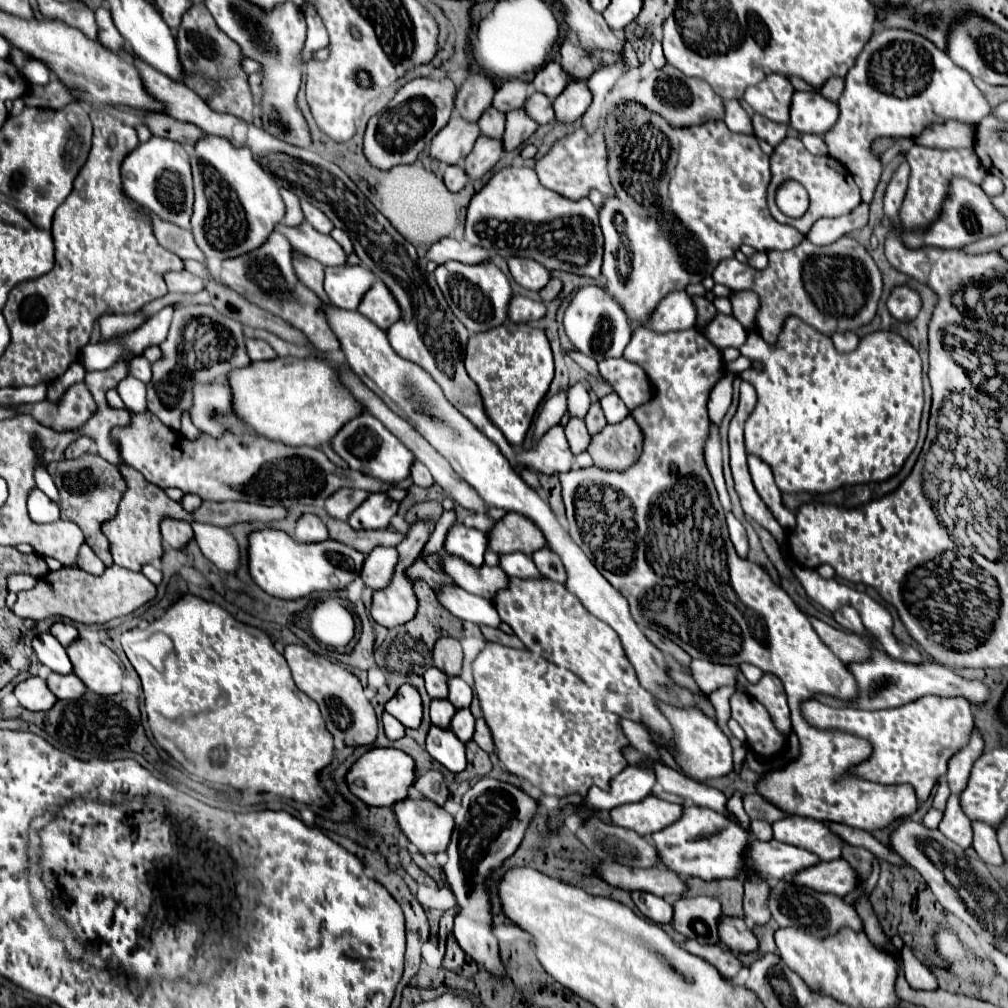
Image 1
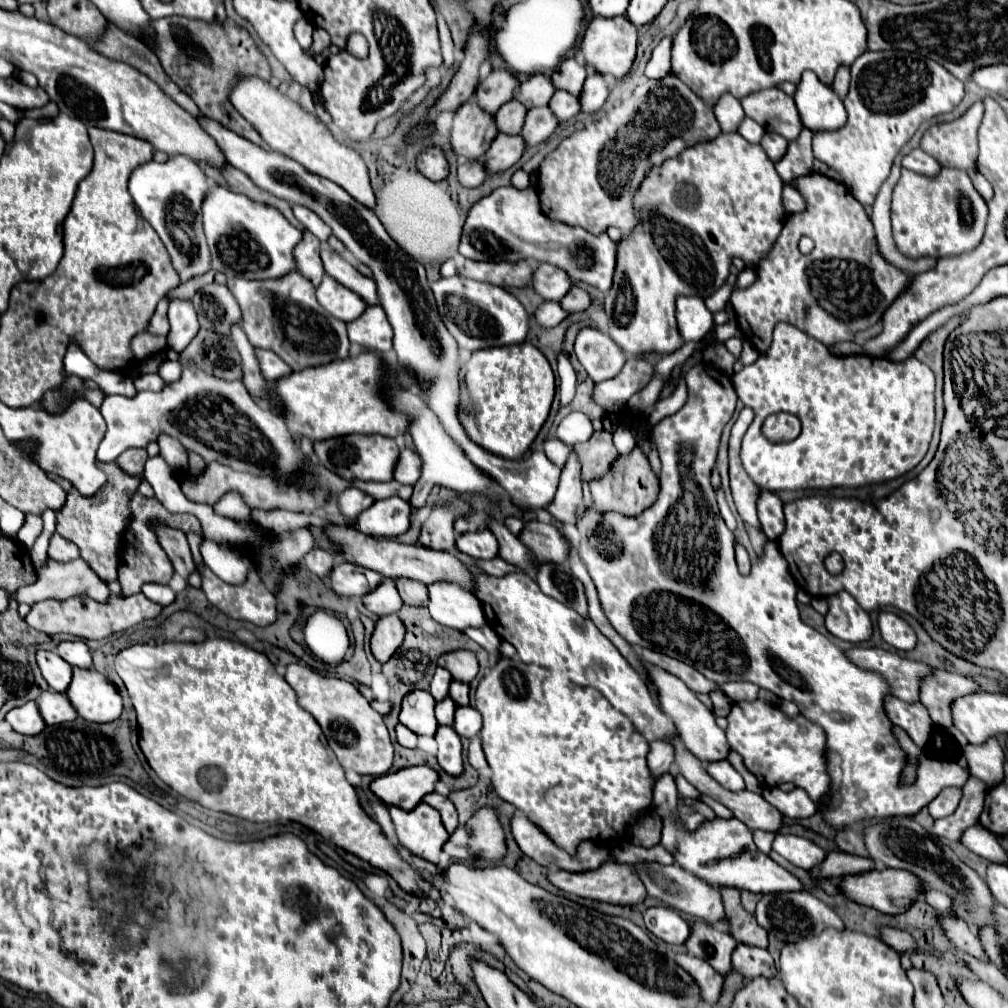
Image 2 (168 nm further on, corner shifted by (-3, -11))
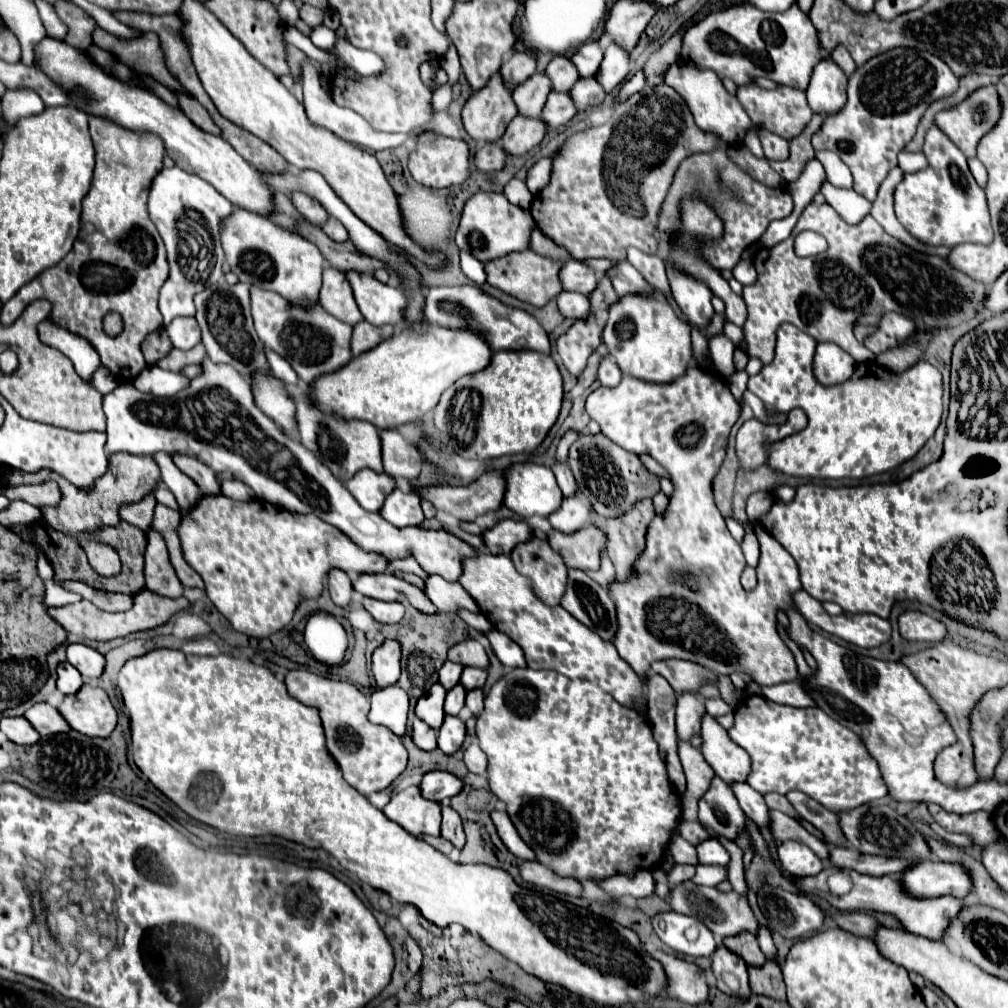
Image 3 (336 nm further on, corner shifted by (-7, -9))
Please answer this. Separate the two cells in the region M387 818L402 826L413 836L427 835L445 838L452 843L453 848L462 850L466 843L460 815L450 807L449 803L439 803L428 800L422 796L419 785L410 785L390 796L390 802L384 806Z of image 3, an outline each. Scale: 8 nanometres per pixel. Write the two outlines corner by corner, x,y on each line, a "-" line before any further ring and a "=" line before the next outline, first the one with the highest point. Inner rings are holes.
410,785
392,794
383,811
388,819
413,836
440,837
441,803
424,798
419,785
=
441,803
441,834
447,842
452,843
453,848
462,850
466,843
460,815
450,807
449,803

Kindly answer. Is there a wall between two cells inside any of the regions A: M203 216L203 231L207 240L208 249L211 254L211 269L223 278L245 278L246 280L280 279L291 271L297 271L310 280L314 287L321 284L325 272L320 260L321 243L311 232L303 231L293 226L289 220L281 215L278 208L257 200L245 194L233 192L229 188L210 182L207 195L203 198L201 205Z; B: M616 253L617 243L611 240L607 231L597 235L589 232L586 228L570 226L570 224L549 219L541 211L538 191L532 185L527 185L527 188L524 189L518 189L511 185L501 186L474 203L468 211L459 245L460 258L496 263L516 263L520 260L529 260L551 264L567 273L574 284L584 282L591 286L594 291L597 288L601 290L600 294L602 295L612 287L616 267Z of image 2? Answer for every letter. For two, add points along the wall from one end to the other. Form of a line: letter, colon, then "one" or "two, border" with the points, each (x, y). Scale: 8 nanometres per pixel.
A: two, border (302, 231), (300, 241), (292, 249), (295, 270)
B: one

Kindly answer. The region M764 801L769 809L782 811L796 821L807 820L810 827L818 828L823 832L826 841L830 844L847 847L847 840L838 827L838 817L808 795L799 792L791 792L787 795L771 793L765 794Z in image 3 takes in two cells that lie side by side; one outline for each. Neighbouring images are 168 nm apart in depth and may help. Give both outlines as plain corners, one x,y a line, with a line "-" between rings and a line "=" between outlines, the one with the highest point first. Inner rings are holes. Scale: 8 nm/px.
791,792
786,798
797,810
801,819
807,820
810,827
818,828
823,832
827,842
838,847
847,847
847,840
841,834
838,817
833,811
825,809
825,806
803,793
=
776,793
765,794
764,801
766,801
766,805
768,805
769,809
782,811
783,814
795,818
796,821
801,821
800,815
797,810
794,809
794,806
790,804
786,795
779,795

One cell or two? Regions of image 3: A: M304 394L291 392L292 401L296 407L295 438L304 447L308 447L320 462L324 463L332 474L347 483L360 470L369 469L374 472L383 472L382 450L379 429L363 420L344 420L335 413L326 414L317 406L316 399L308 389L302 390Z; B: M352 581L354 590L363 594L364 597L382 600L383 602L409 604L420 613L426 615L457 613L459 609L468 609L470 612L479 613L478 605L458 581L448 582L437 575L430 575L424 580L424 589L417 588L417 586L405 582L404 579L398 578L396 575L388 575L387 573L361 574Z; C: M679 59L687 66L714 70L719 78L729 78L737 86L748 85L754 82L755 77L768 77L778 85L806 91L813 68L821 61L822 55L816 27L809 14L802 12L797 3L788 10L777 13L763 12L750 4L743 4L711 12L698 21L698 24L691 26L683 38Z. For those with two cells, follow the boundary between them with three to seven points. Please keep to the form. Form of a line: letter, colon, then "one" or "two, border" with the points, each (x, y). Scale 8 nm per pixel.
A: one
B: two, border (423, 589), (425, 595), (439, 612)
C: one

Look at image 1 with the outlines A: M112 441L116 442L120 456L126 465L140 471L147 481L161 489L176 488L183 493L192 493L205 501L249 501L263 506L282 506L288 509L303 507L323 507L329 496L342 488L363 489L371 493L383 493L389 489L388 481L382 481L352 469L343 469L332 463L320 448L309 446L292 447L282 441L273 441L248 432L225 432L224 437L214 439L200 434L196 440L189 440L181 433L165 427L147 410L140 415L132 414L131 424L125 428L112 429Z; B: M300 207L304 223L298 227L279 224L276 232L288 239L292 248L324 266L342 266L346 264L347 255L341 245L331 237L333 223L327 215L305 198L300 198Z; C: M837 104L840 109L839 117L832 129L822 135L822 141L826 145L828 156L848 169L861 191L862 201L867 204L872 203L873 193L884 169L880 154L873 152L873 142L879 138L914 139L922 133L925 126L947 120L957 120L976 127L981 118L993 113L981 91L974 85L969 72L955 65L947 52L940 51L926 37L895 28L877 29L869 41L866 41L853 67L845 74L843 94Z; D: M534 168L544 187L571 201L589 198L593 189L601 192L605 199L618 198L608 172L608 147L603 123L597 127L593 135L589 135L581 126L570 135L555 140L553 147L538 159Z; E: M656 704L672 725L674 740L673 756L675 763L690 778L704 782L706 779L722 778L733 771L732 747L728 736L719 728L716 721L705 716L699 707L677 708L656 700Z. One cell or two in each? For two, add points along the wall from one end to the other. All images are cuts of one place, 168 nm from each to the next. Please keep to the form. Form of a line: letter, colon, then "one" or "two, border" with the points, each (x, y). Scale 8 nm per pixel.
A: one
B: two, border (305, 222), (309, 223), (319, 232), (329, 234)
C: one
D: one
E: one

